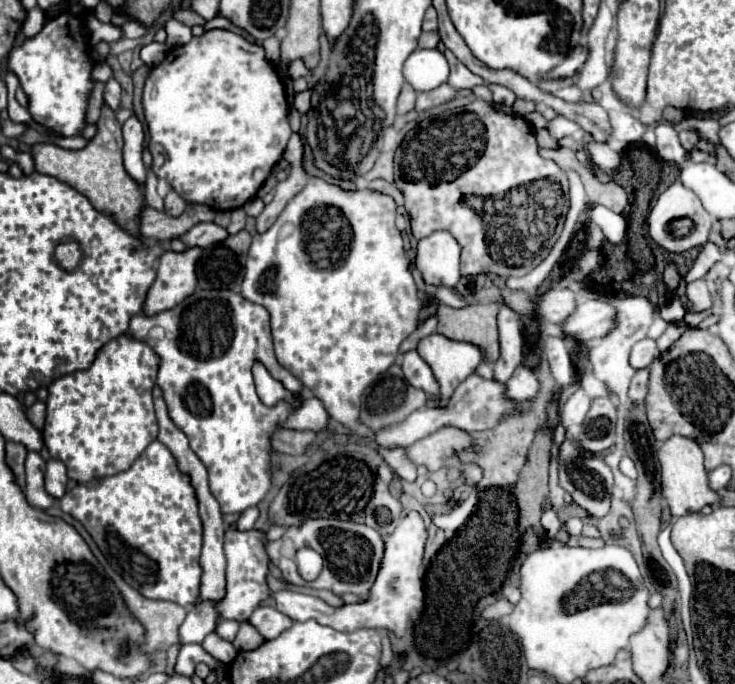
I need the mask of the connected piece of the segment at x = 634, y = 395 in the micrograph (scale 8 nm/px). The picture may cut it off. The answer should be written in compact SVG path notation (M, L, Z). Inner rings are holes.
M640 369L640 371L636 371L636 375L632 377L628 397L632 399L634 405L644 407L646 395L648 395L648 369Z

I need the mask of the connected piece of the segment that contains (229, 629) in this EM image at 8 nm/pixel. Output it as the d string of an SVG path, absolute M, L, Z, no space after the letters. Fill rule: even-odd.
M220 621L216 627L216 633L228 641L232 641L236 637L236 631L238 631L238 621Z

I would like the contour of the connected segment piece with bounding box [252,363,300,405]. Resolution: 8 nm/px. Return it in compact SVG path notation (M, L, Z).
M260 363L254 365L252 373L254 373L256 391L258 391L258 397L262 399L262 403L266 403L266 405L274 405L274 403L280 401L280 399L286 399L286 401L290 401L292 405L298 405L298 403L300 403L300 399L294 401L292 395L290 395L278 381L274 381L274 379L270 377L270 373L266 371L266 367L262 367Z

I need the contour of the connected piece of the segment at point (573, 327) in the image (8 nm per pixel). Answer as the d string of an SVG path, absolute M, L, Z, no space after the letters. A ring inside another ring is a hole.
M594 299L584 305L578 305L574 315L566 319L562 329L568 337L572 335L572 339L576 341L590 341L606 337L616 325L616 307L608 301Z

